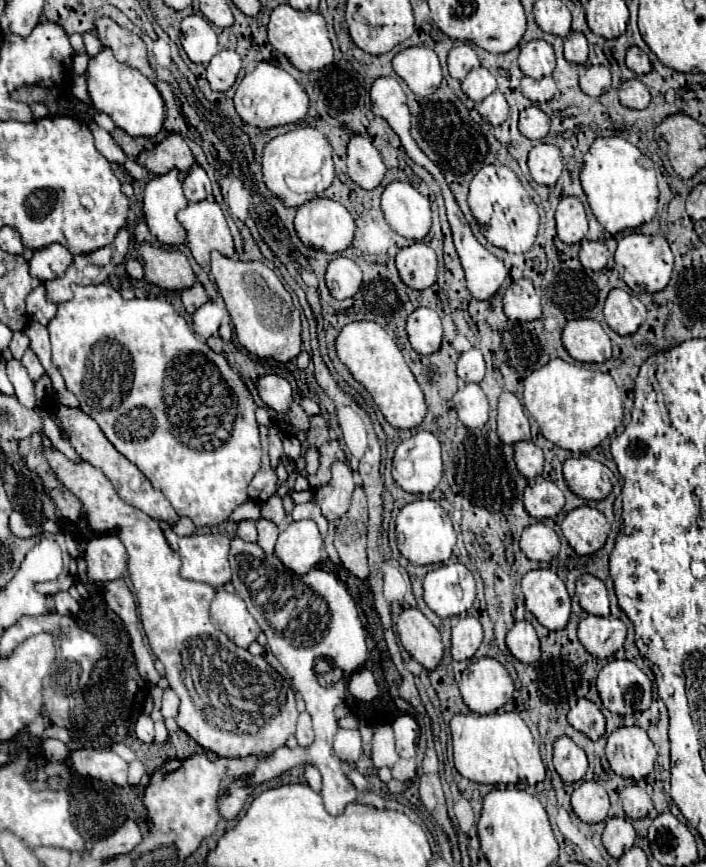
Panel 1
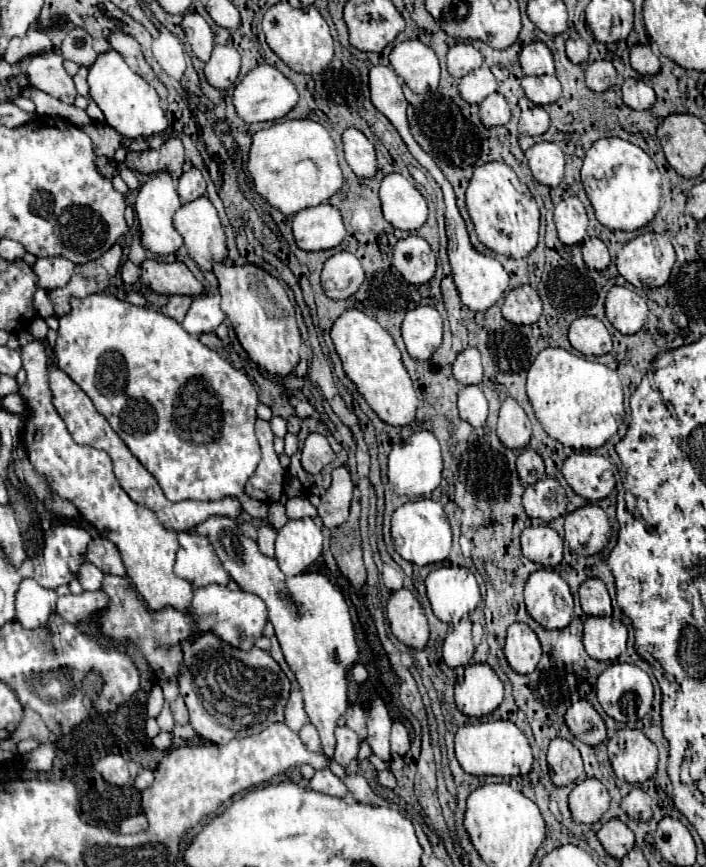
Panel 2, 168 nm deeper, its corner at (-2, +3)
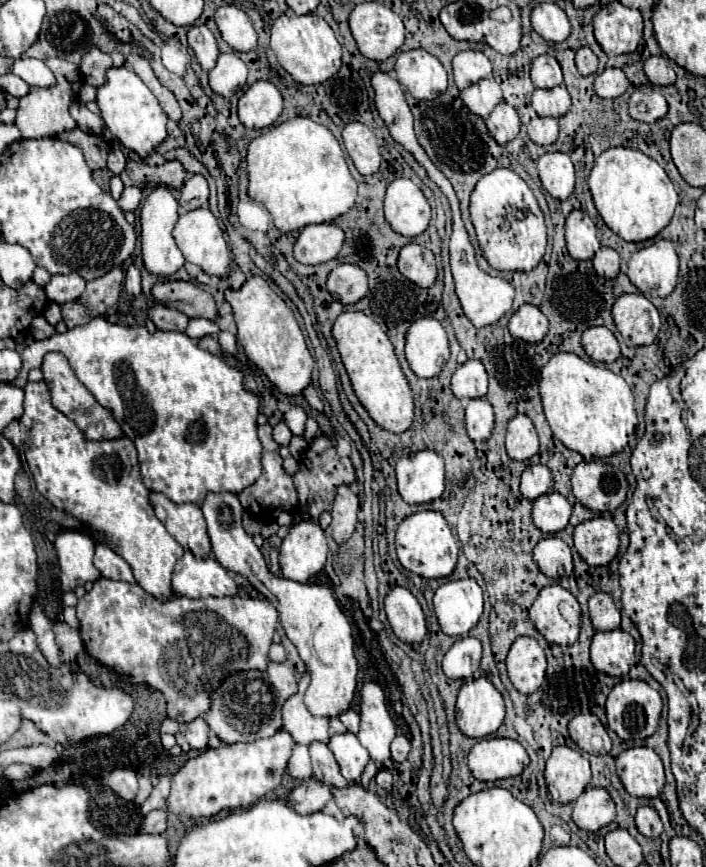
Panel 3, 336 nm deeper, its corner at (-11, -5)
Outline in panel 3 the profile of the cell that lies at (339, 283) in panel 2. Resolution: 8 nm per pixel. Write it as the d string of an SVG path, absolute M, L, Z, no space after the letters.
M342 263L328 273L326 287L342 305L352 305L368 293L368 277L358 265Z

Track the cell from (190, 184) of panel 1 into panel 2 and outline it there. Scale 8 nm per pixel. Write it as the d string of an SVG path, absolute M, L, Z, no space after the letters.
M189 167L181 179L179 179L179 187L177 193L183 201L195 201L197 197L205 195L205 179L201 175L201 171L197 167Z

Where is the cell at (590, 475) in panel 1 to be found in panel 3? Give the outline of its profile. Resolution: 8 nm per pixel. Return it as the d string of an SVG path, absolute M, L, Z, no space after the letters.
M580 463L572 473L572 493L592 511L614 511L626 499L628 481L620 469L608 463Z

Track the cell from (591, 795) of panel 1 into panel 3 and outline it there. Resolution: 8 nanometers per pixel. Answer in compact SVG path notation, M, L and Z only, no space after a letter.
M586 787L586 791L574 801L572 819L584 831L598 831L612 823L614 817L614 801L606 789Z

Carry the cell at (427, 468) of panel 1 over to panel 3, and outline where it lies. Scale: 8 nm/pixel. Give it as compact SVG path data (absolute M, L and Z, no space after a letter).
M418 451L396 463L396 477L406 503L430 503L444 493L444 459L436 451Z

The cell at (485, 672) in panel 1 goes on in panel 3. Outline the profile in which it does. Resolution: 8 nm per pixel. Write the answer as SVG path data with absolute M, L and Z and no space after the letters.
M486 677L466 681L458 691L456 725L466 737L488 737L504 721L504 699Z

